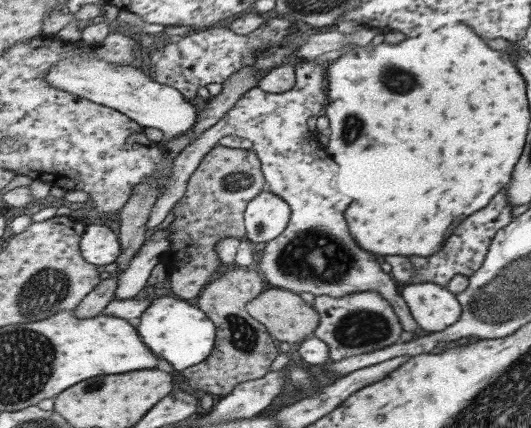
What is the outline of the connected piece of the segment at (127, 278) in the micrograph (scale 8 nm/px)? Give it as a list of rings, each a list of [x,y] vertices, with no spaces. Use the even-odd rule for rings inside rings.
[[[161,229],[149,236],[141,251],[132,259],[127,271],[118,275],[120,282],[116,298],[129,299],[139,295],[139,291],[147,287],[151,271],[159,261],[163,262],[161,257],[170,247],[169,229]]]

